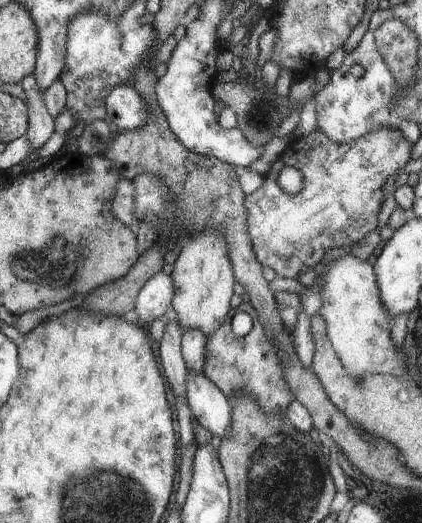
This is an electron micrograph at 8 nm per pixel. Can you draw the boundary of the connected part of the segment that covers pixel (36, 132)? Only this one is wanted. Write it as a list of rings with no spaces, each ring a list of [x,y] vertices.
[[[28,74],[20,82],[23,86],[27,97],[28,113],[29,113],[29,128],[24,134],[27,136],[28,142],[31,142],[31,153],[34,153],[51,138],[51,134],[55,130],[54,117],[49,114],[47,106],[43,98],[41,88],[37,86],[37,78],[35,74]]]

